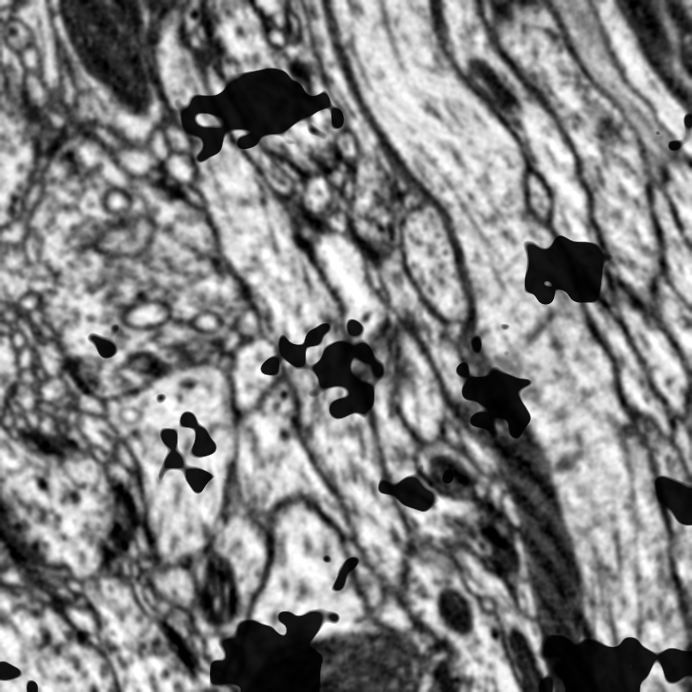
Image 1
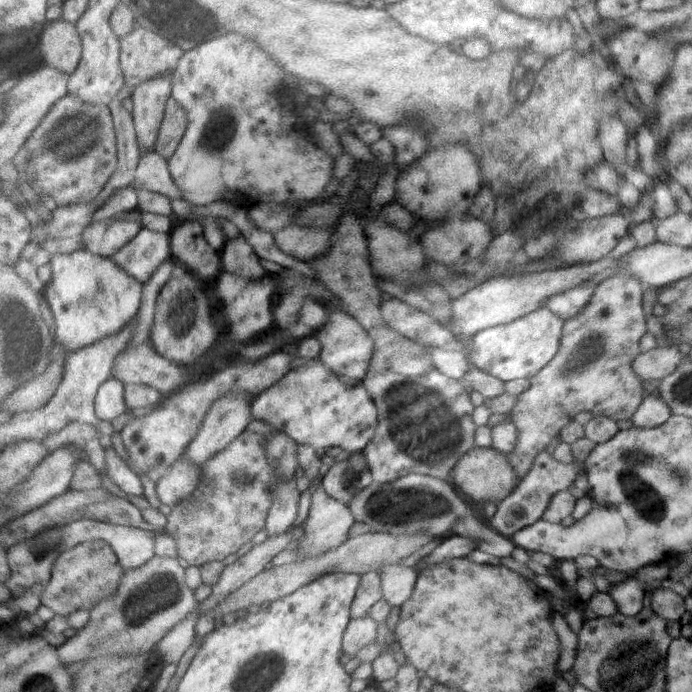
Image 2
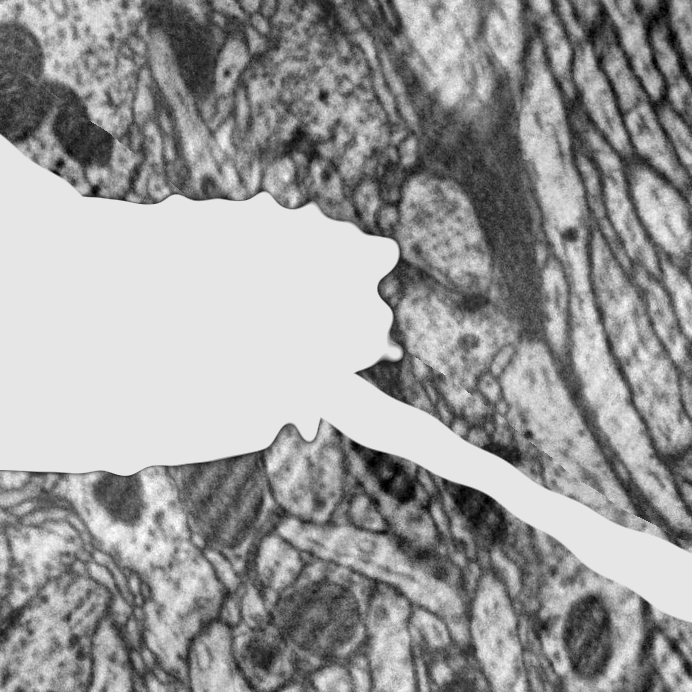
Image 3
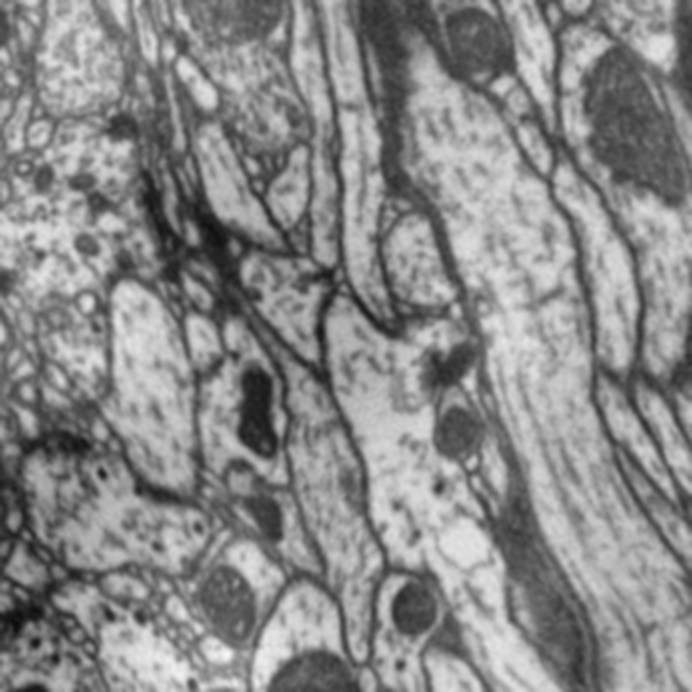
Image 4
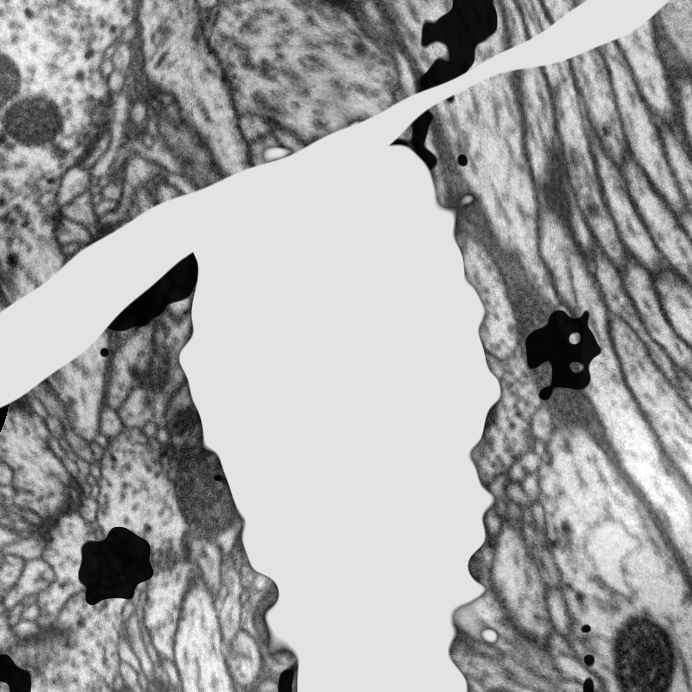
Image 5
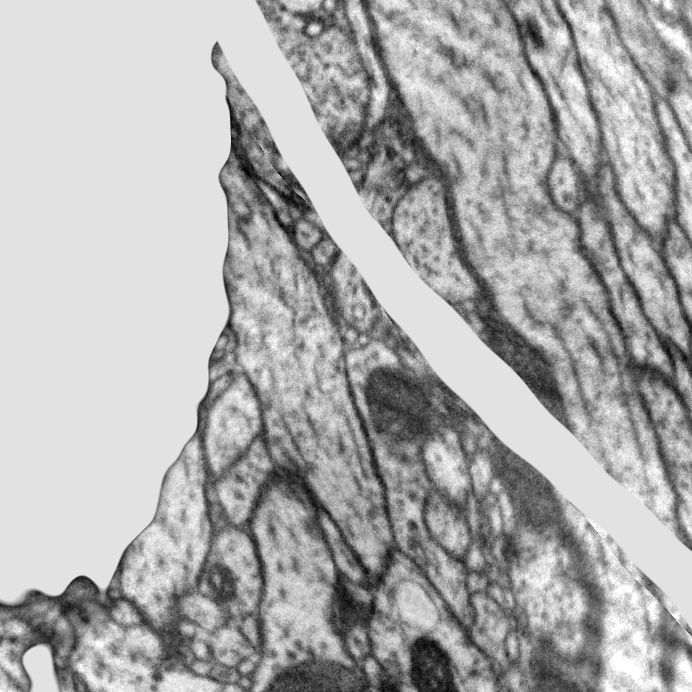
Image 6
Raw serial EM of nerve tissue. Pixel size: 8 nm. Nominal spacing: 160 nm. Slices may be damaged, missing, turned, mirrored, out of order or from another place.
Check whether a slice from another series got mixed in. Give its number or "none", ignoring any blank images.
2

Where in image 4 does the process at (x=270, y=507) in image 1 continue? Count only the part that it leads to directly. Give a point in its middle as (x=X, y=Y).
(x=245, y=419)

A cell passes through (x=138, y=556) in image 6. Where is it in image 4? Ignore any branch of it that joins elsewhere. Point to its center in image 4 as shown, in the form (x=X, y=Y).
(x=154, y=421)

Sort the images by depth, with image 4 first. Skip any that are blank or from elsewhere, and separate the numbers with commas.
4, 1, 6, 5, 3

